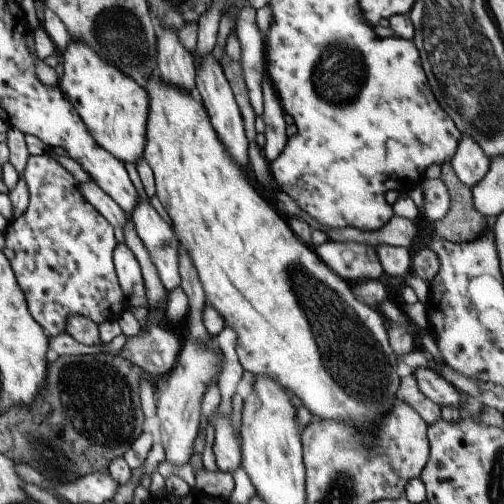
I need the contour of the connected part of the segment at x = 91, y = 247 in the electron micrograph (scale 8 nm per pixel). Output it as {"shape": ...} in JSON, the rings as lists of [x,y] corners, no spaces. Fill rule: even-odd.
{"shape":[[[45,152],[41,155],[30,155],[22,176],[28,185],[29,205],[22,215],[9,222],[4,233],[6,244],[1,251],[10,261],[10,266],[17,278],[17,283],[21,286],[22,292],[25,294],[30,314],[45,330],[45,335],[47,337],[53,337],[57,334],[66,333],[66,319],[70,315],[82,315],[83,317],[93,320],[97,325],[101,322],[106,322],[106,320],[116,322],[118,318],[120,318],[120,315],[124,314],[126,310],[128,310],[129,304],[125,294],[123,293],[122,287],[118,282],[117,272],[113,261],[113,252],[115,246],[117,245],[117,241],[114,237],[112,224],[110,224],[110,222],[108,222],[108,220],[106,220],[106,218],[104,218],[102,214],[100,214],[89,202],[86,202],[86,199],[79,193],[79,190],[81,189],[79,186],[80,183],[48,153]]]}

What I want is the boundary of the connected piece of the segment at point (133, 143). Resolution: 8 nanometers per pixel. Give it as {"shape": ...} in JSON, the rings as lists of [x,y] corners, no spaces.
{"shape":[[[70,38],[63,48],[64,76],[59,80],[58,86],[65,97],[78,111],[87,129],[92,133],[94,140],[113,157],[122,162],[135,162],[144,157],[146,144],[146,125],[149,117],[149,96],[144,87],[134,82],[129,76],[120,72],[113,64],[110,64],[96,49],[86,41],[77,41]]]}

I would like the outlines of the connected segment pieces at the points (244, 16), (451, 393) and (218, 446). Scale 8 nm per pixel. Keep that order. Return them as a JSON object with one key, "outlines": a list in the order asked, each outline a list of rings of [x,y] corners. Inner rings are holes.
{"outlines":[[[[243,6],[238,14],[238,37],[242,49],[240,60],[246,81],[249,99],[255,116],[263,114],[263,90],[261,82],[265,77],[265,37],[258,30],[256,9]]],[[[418,367],[413,371],[419,389],[438,406],[459,408],[461,392],[442,375],[427,367]]],[[[230,415],[213,422],[215,439],[212,450],[217,466],[220,471],[232,474],[241,465],[242,454],[234,436],[234,428],[230,426]]]]}

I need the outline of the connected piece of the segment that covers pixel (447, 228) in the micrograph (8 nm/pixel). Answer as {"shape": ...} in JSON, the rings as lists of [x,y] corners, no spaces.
{"shape":[[[444,163],[441,167],[441,179],[448,189],[451,203],[448,212],[445,214],[445,218],[429,223],[431,233],[440,235],[442,238],[455,243],[474,240],[488,230],[487,224],[489,220],[484,218],[483,214],[475,209],[471,187],[465,185],[458,176],[456,176],[451,163]]]}

